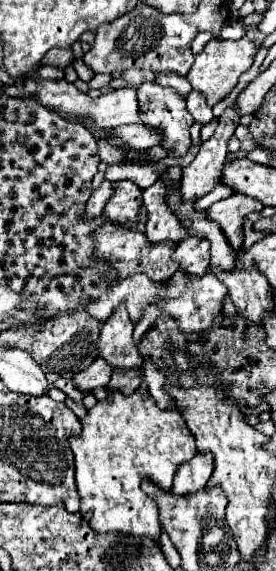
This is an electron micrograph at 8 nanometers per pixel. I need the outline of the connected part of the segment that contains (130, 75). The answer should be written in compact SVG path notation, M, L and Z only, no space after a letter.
M124 70L122 78L128 82L128 86L138 88L142 82L154 80L154 72L144 72L144 70Z

